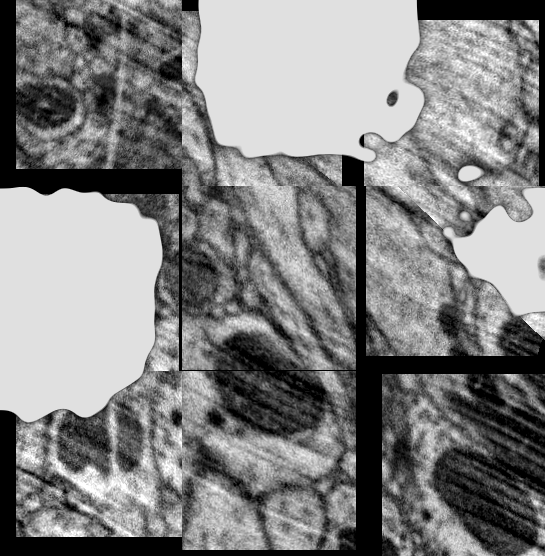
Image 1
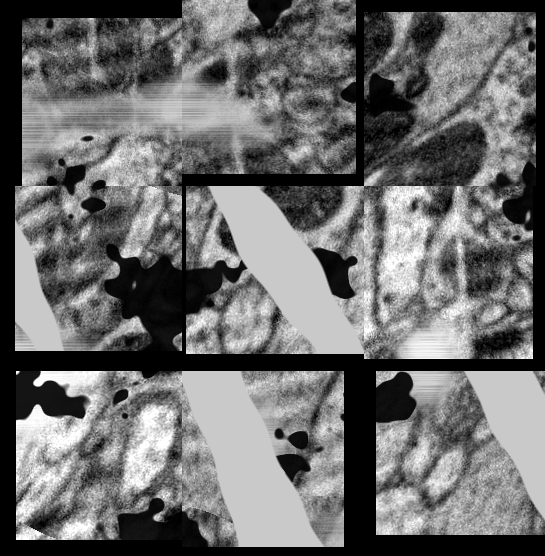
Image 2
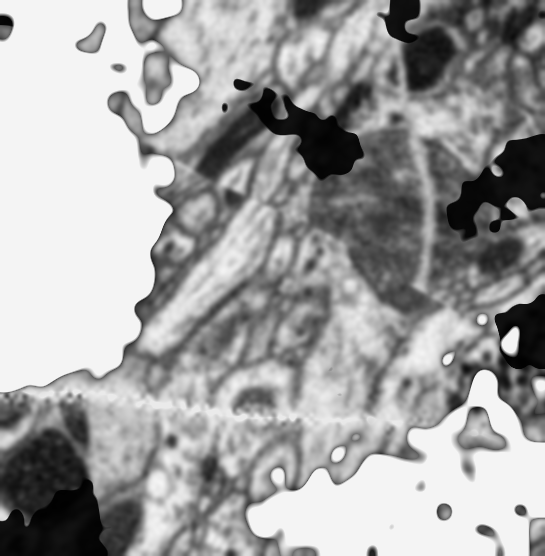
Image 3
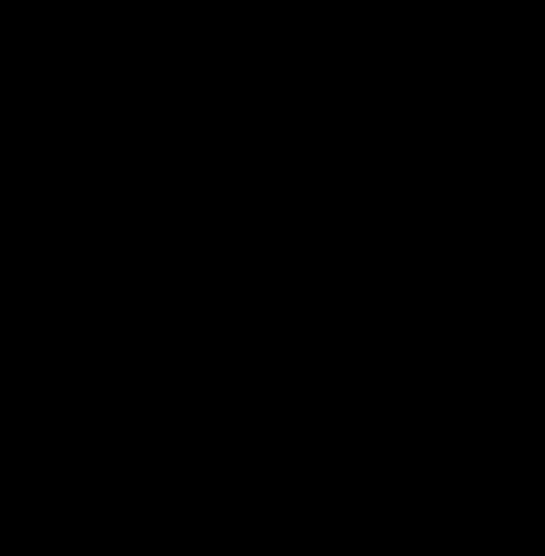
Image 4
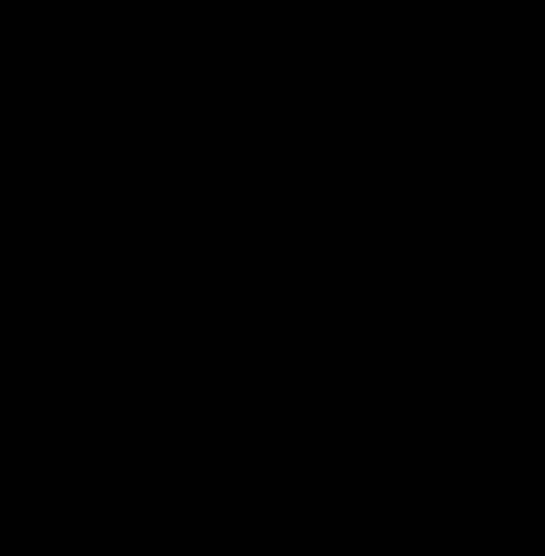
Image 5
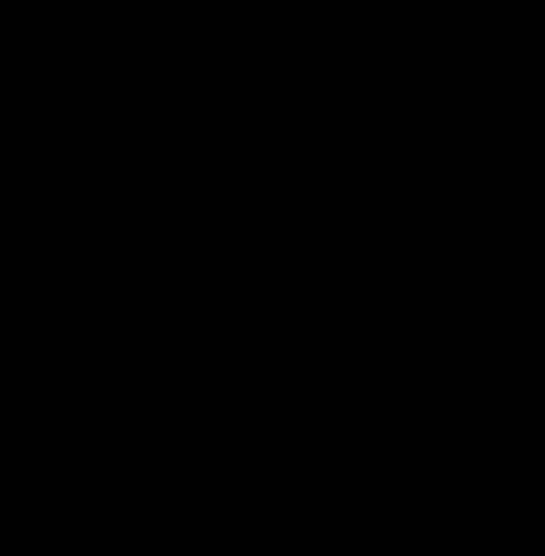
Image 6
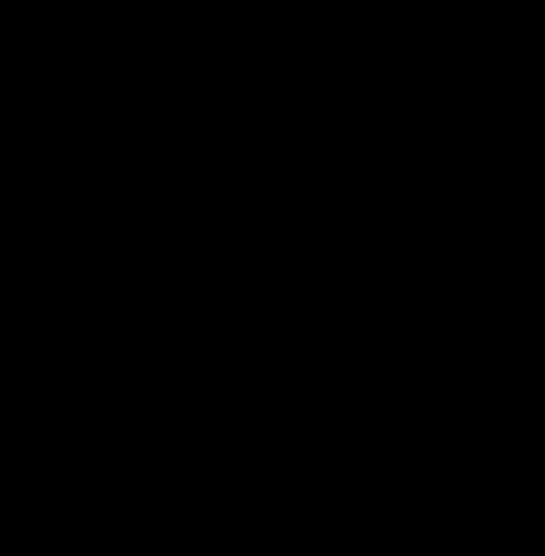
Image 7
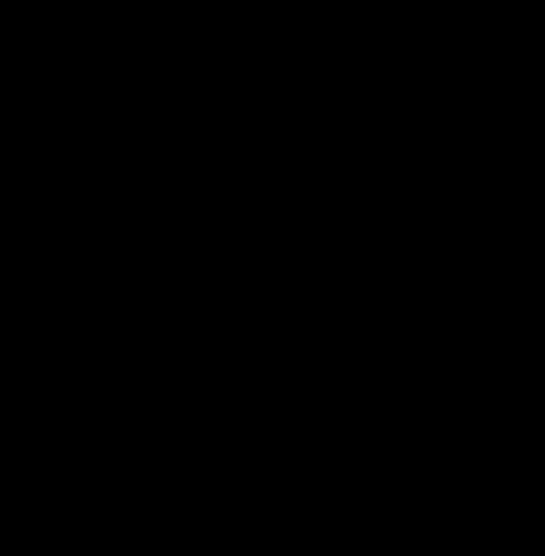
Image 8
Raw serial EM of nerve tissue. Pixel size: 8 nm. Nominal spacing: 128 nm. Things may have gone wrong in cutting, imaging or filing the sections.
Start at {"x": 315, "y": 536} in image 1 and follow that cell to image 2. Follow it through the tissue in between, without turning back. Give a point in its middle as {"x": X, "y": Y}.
{"x": 248, "y": 319}

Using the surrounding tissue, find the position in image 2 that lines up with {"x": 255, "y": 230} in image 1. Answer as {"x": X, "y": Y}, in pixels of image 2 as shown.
{"x": 130, "y": 242}

